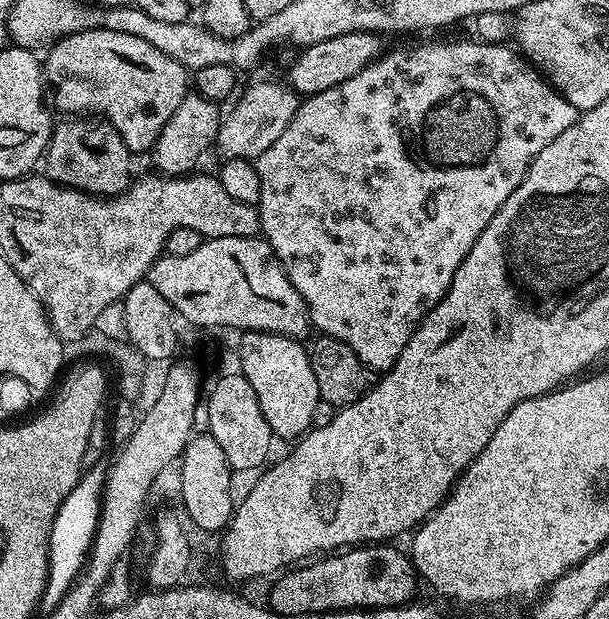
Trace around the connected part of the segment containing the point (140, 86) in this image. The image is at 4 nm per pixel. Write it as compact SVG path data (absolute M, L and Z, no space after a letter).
M93 28L63 36L53 41L48 51L50 53L46 60L44 56L41 65L53 107L58 107L62 114L93 114L105 120L113 126L131 154L149 153L153 149L160 130L164 130L164 122L176 114L176 106L180 106L188 94L188 72L180 62L168 58L168 54L160 54L160 50L156 50L156 46L148 46L144 38L120 34L120 30Z

